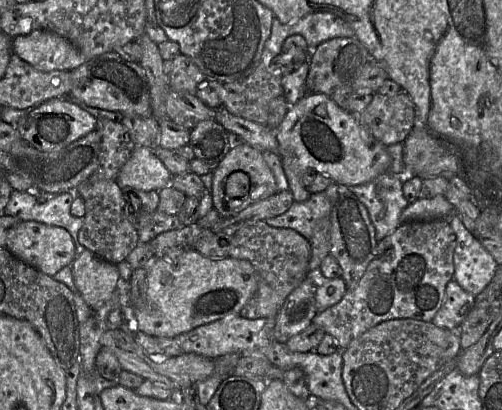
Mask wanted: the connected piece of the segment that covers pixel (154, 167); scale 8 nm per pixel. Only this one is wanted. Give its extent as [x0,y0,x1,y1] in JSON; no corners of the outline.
[116,146,172,191]

